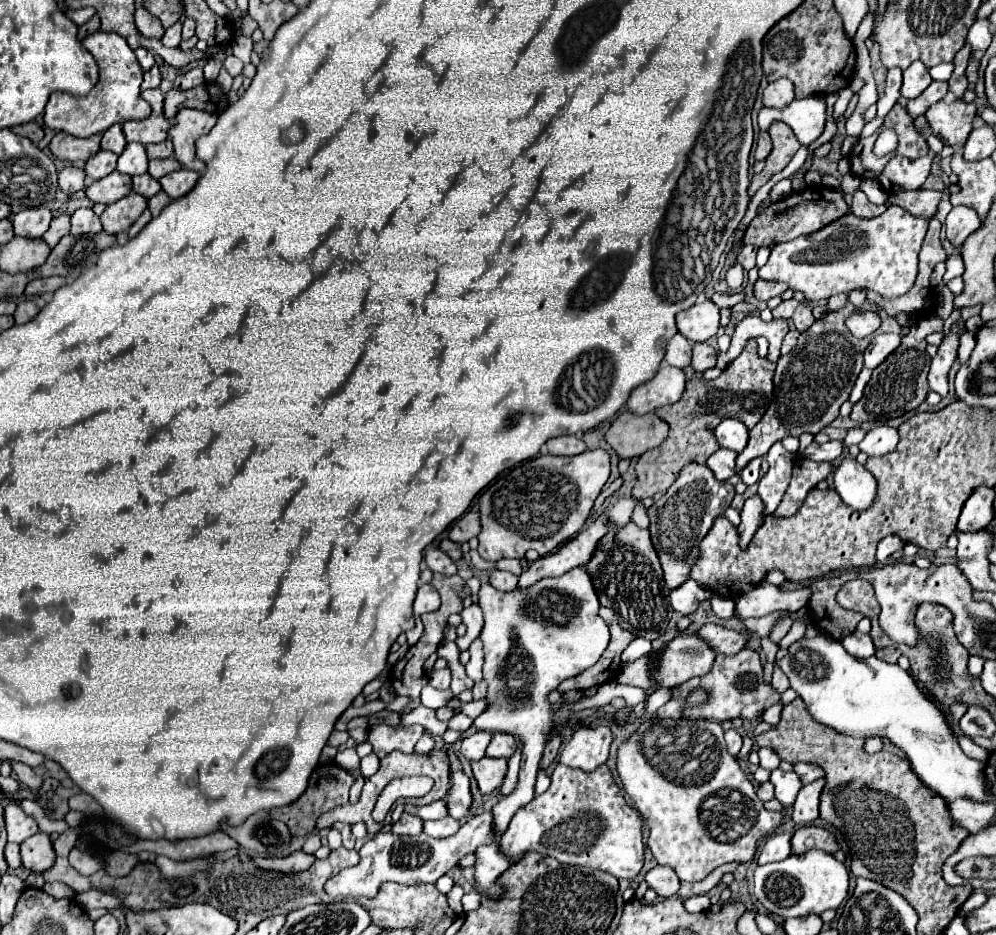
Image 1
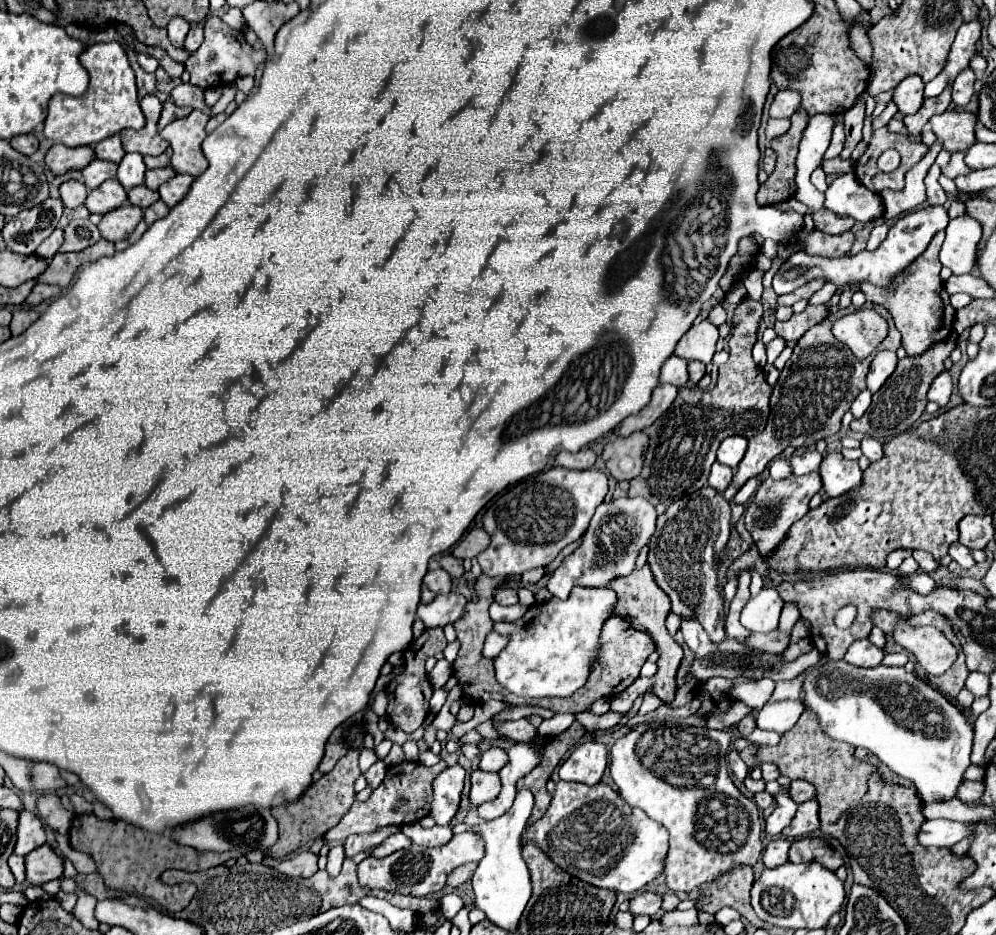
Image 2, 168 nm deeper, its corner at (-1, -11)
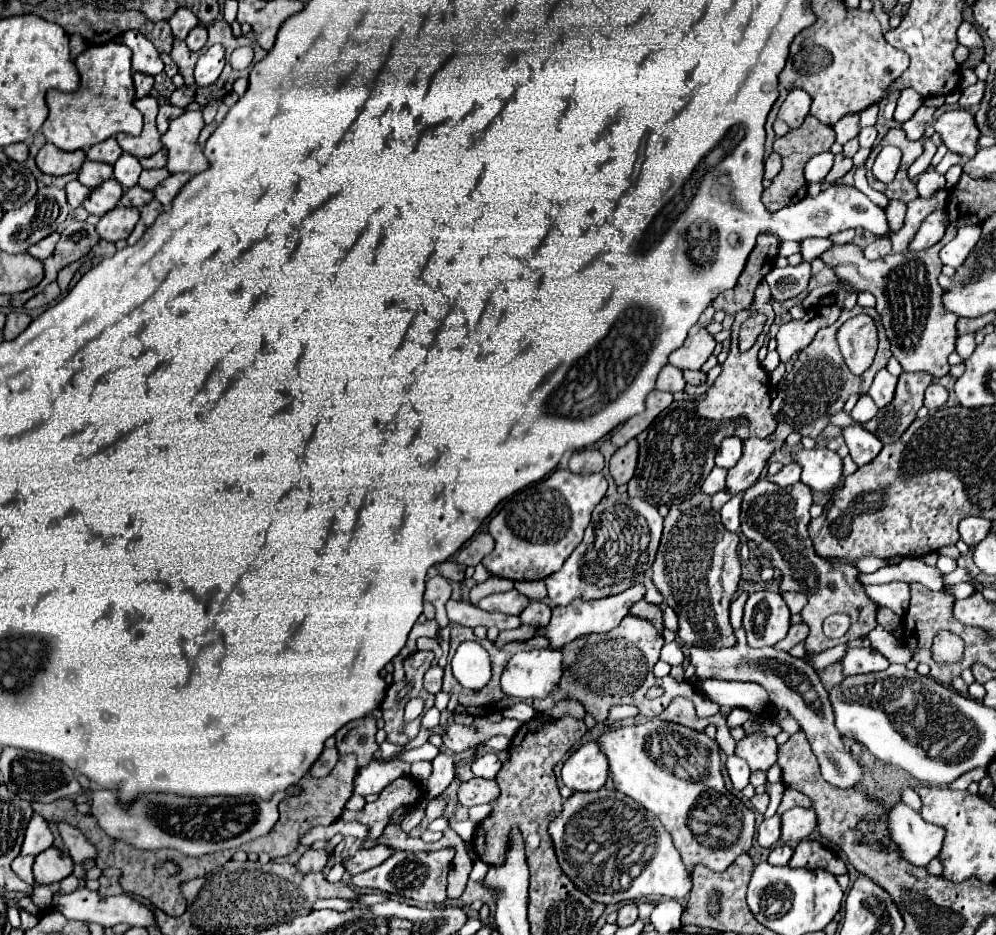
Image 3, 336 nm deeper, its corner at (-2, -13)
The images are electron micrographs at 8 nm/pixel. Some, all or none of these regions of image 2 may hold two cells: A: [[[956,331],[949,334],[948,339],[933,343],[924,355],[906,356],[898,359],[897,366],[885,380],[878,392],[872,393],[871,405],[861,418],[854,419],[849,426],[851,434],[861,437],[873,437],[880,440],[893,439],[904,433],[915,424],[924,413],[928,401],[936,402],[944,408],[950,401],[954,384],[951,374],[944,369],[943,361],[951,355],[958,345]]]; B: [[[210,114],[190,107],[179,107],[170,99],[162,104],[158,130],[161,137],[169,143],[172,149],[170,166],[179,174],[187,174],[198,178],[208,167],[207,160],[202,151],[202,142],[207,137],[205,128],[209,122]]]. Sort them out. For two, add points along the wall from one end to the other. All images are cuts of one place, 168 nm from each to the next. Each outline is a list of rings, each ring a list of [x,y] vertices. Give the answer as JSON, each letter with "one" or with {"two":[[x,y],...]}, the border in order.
{"A":{"two":[[944,369],[930,383],[926,393],[928,400]]},"B":{"two":[[194,109],[184,117],[174,119],[159,130]]}}

